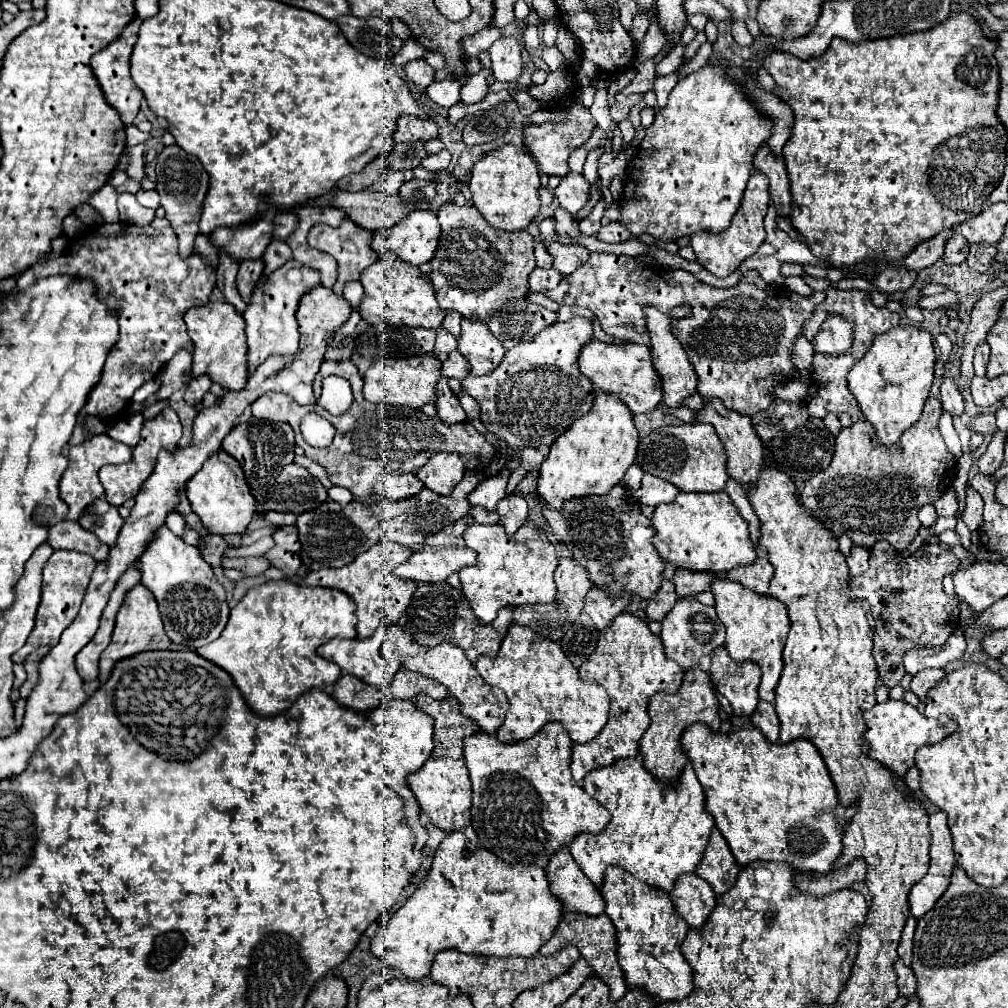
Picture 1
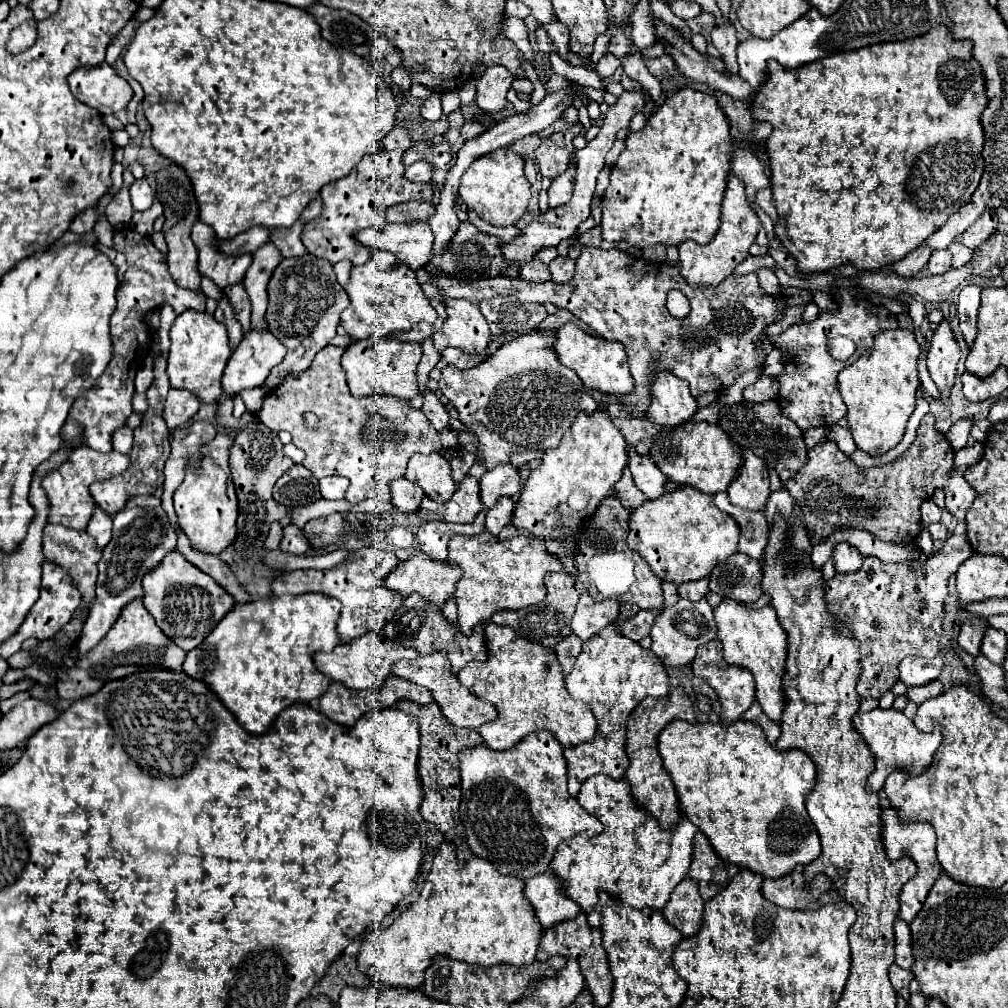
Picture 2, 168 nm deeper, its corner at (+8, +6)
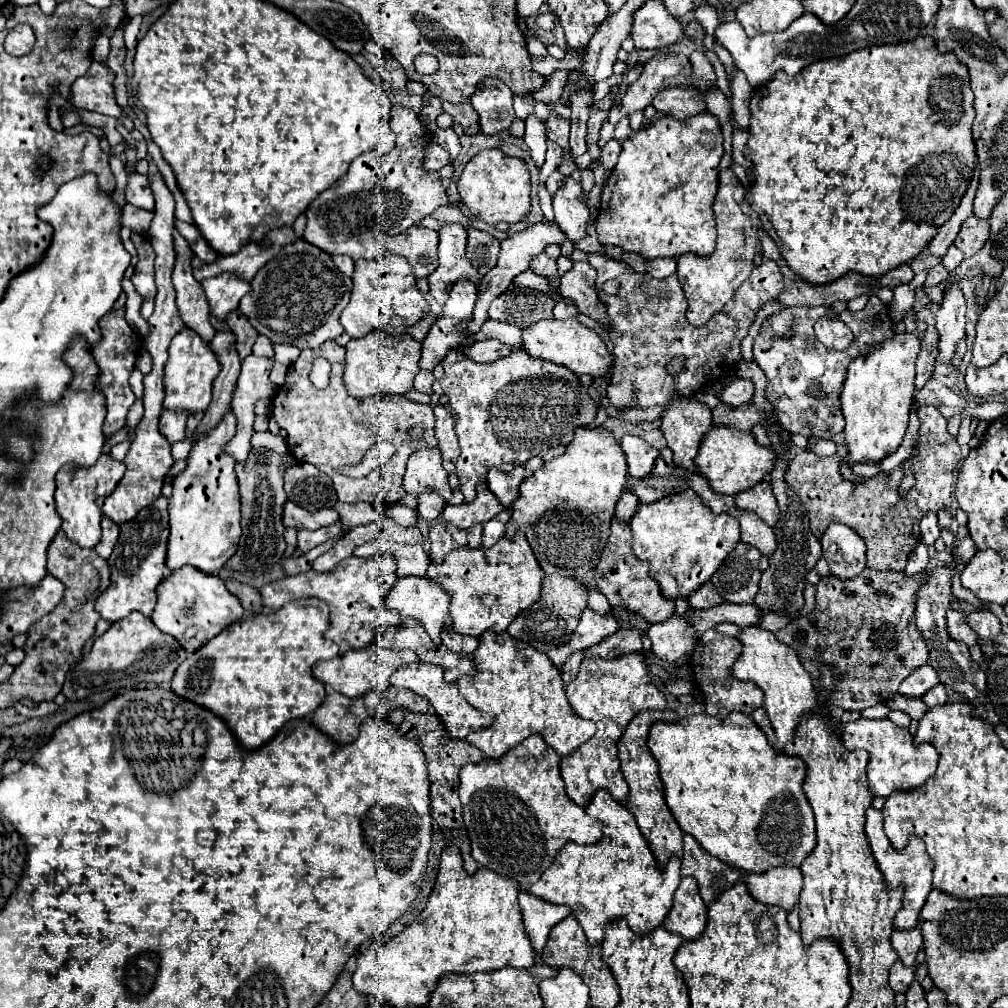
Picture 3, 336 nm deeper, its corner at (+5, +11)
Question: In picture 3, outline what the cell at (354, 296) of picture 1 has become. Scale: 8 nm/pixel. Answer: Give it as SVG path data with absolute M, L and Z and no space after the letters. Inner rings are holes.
M334 256L334 264L338 266L338 270L346 276L350 276L354 272L354 260L350 256Z

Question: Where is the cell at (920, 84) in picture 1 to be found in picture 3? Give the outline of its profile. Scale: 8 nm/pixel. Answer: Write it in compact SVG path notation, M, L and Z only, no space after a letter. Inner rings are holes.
M918 36L912 42L904 44L884 44L856 50L844 58L822 60L804 68L794 78L780 70L774 80L752 92L750 114L750 138L744 148L744 156L754 164L754 168L750 174L752 188L746 192L746 202L758 214L760 228L776 242L782 260L808 284L834 282L848 272L882 276L888 270L914 260L960 204L960 198L968 188L970 174L976 166L976 146L972 140L974 94L970 90L968 68L960 64L954 54L940 54L934 40L928 36Z

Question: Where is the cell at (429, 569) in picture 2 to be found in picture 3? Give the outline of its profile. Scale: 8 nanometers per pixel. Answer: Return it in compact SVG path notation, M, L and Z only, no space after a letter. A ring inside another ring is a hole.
M400 578L388 598L386 608L396 610L400 618L412 618L424 626L432 642L440 642L442 620L450 610L450 596L428 578Z

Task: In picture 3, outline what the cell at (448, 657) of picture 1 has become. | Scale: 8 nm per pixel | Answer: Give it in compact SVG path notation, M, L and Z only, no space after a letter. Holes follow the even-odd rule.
M412 662L412 664L406 664L402 666L400 670L396 670L390 678L390 686L394 688L406 688L406 690L412 690L414 694L426 698L432 706L432 712L440 718L440 722L444 724L444 730L448 732L450 738L454 740L464 740L470 732L476 732L476 730L484 730L484 726L490 726L494 722L494 714L488 714L488 712L478 712L476 708L468 706L468 702L460 696L460 692L456 690L454 684L448 684L444 682L442 678L442 672L440 666L436 664L424 664L424 662Z

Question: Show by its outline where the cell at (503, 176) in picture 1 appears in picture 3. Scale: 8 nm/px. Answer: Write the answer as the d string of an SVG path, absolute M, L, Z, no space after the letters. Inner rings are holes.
M498 148L482 150L464 166L458 180L458 194L470 214L482 218L486 224L514 224L530 212L530 174L522 158L510 158Z

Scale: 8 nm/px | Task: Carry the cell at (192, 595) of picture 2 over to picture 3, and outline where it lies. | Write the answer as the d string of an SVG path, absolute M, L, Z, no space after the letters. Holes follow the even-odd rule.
M184 566L172 572L172 576L164 580L156 592L158 604L154 608L152 622L158 626L160 632L176 638L186 652L196 652L208 640L218 636L226 626L246 616L240 600L226 590L224 582L218 576L202 574L192 566Z

